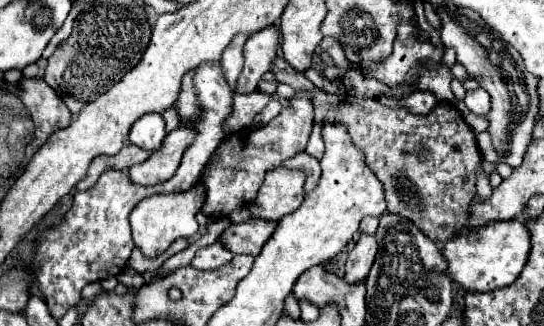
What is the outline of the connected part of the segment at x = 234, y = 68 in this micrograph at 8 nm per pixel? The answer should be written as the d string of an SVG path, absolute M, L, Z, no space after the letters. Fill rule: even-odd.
M237 35L233 39L233 43L229 43L229 47L225 49L223 53L223 59L221 59L221 67L223 67L223 75L225 75L225 81L229 83L231 91L237 89L237 79L239 79L239 73L243 69L243 45L245 45L247 37L245 35Z

